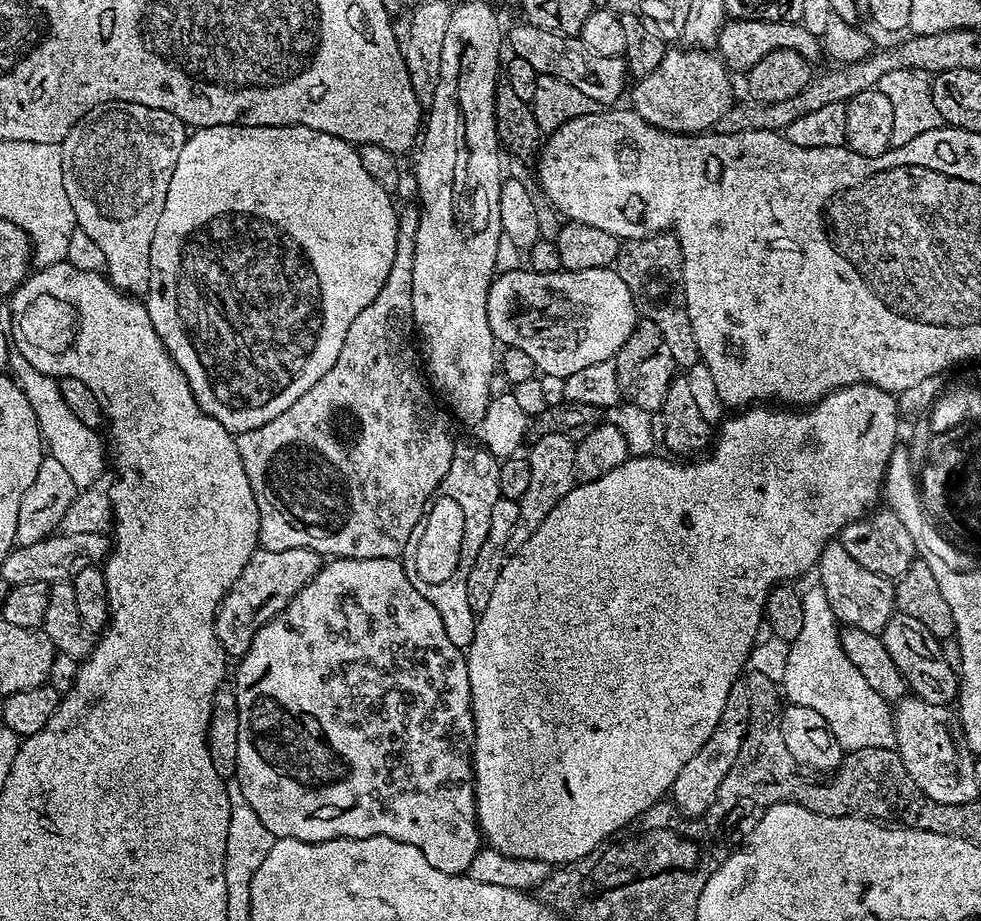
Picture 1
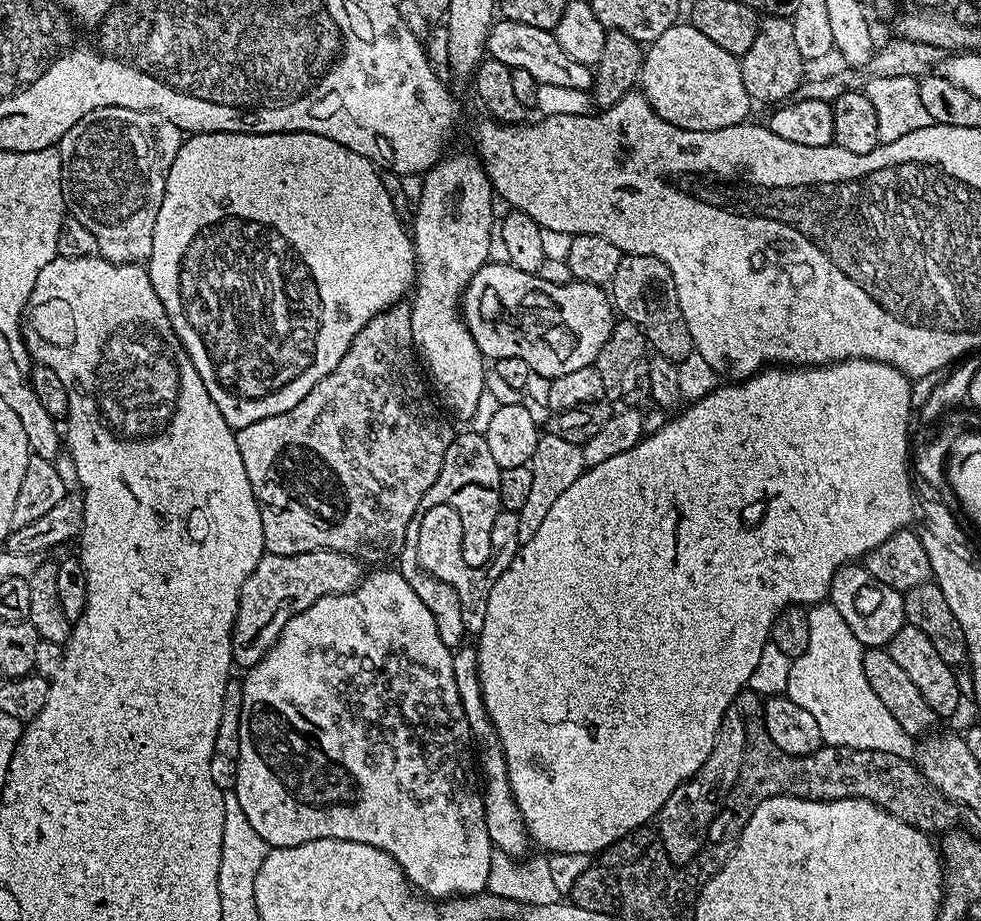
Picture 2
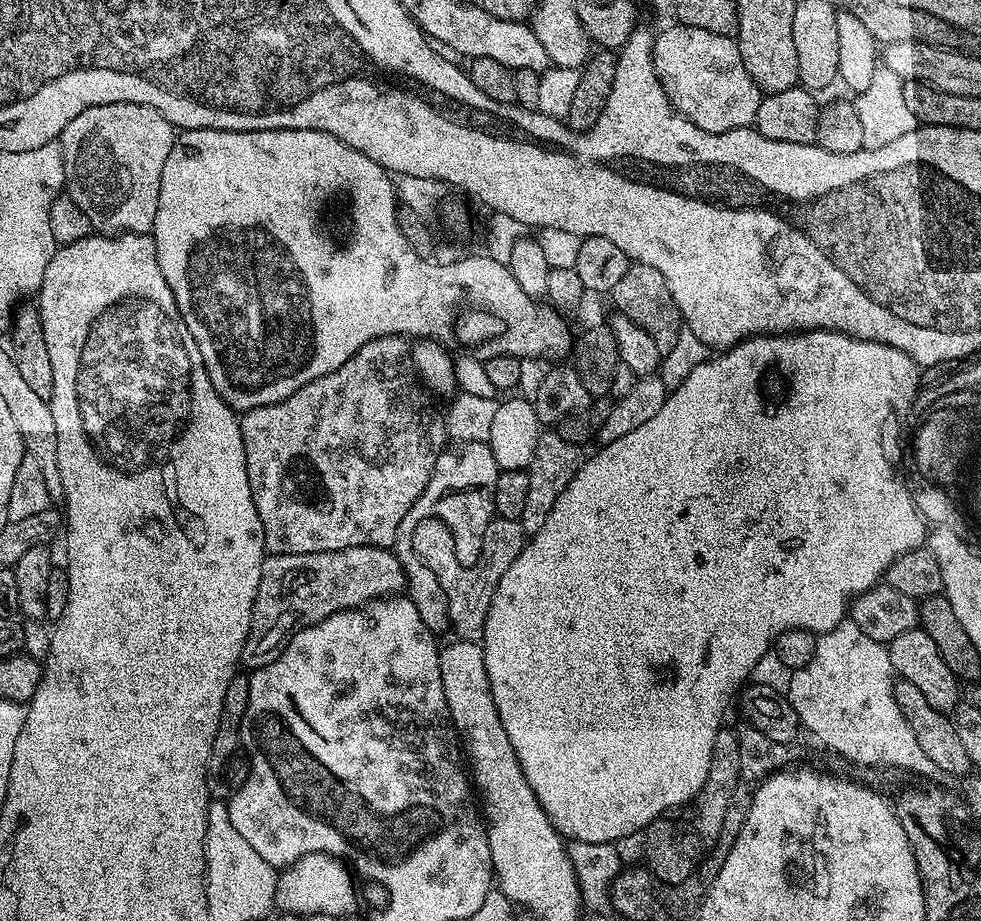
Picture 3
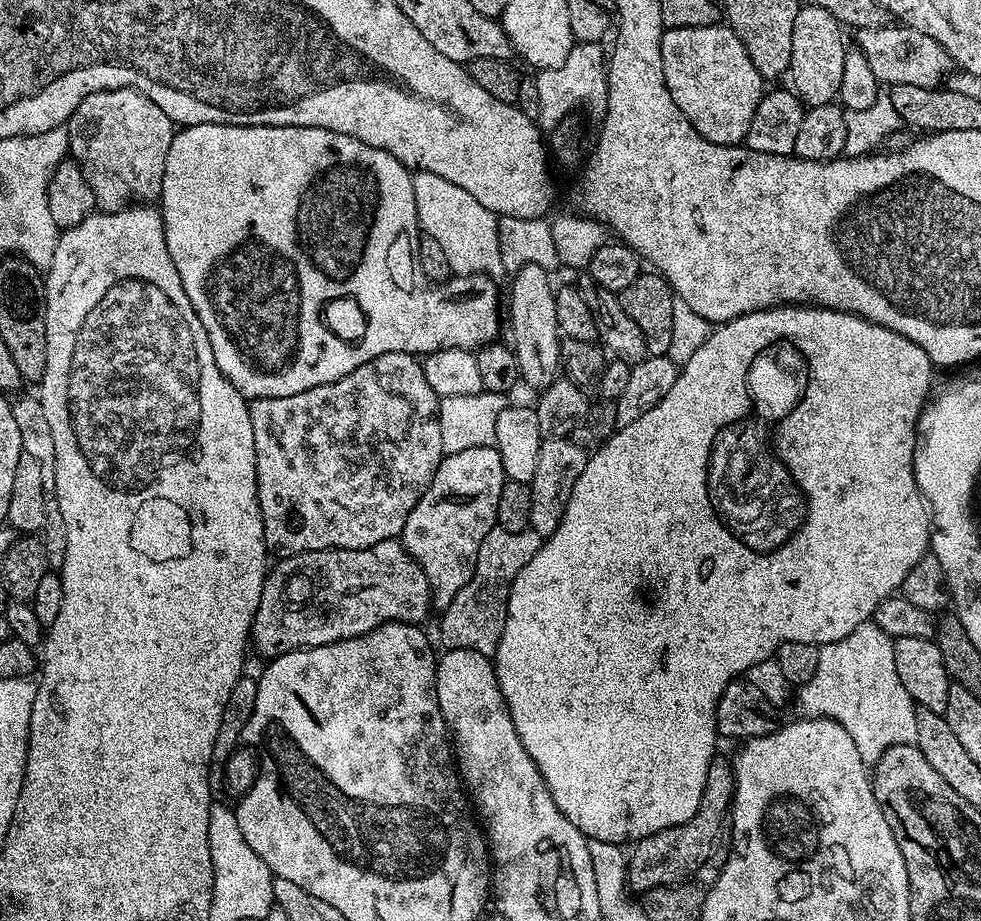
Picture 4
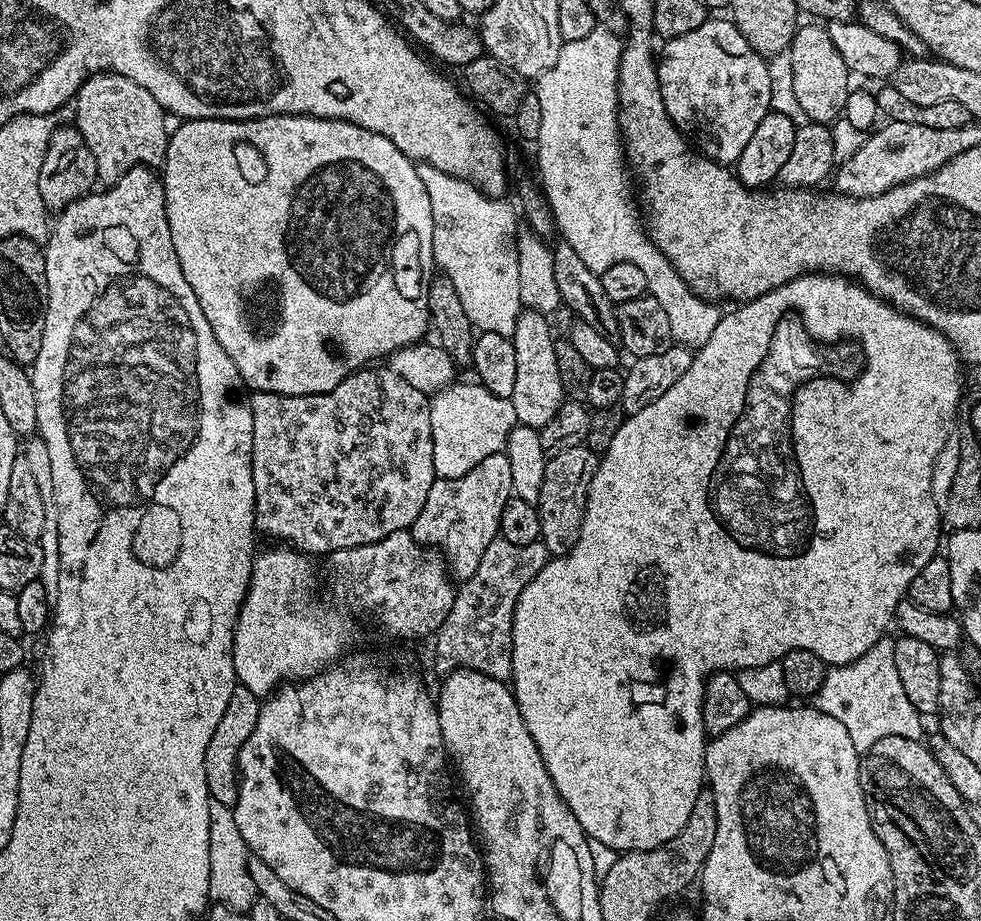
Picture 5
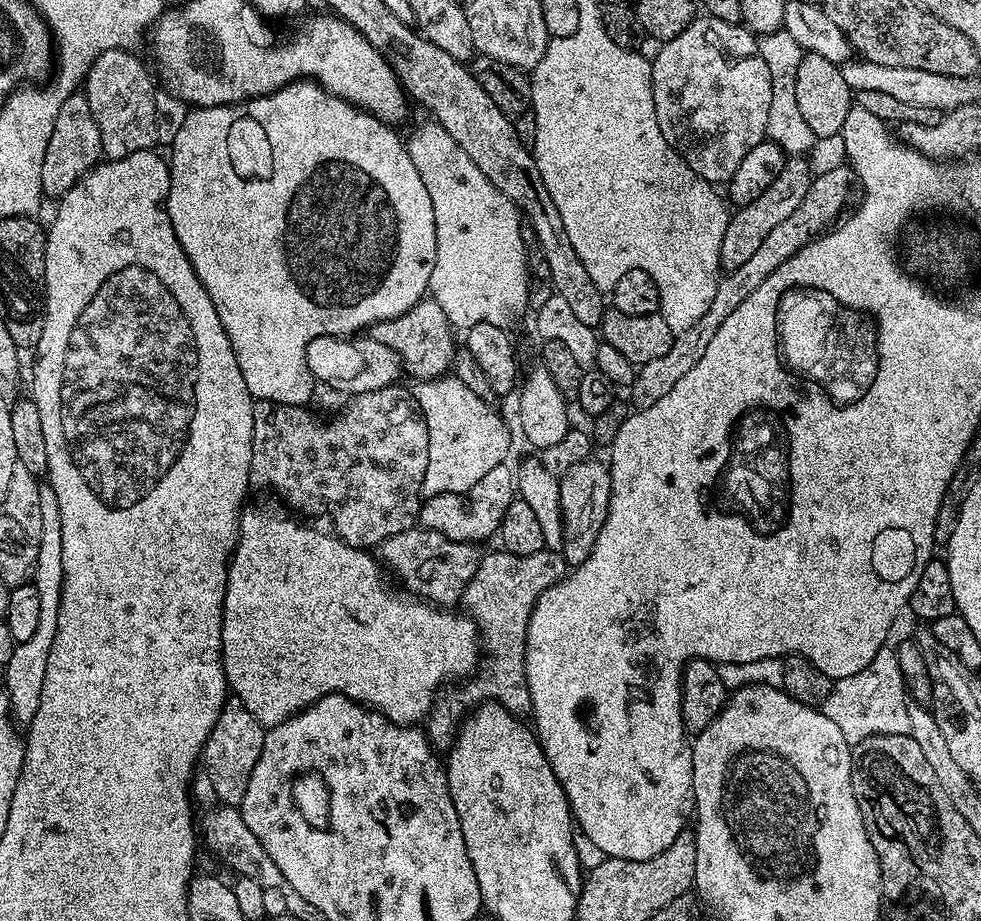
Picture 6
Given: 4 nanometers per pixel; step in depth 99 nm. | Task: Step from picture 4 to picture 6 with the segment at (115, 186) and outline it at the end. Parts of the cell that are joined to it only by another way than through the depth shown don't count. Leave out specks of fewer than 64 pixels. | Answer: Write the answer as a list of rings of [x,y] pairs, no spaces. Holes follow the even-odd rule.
[[[111,48],[102,54],[90,66],[82,91],[90,102],[90,114],[94,114],[94,122],[98,122],[98,130],[102,134],[104,156],[109,160],[126,158],[135,152],[147,152],[156,140],[156,88],[152,85],[153,73],[135,56],[136,52],[126,48]]]

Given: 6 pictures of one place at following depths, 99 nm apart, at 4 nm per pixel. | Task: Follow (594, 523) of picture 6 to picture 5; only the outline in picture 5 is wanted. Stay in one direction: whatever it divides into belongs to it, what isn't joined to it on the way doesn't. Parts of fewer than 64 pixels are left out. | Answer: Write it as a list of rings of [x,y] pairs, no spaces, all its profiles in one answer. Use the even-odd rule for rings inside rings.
[[[581,446],[553,452],[548,456],[546,472],[542,477],[542,494],[535,504],[540,519],[540,540],[549,553],[569,552],[580,537],[580,527],[584,517],[584,502],[588,499],[588,483],[598,463],[597,453]]]

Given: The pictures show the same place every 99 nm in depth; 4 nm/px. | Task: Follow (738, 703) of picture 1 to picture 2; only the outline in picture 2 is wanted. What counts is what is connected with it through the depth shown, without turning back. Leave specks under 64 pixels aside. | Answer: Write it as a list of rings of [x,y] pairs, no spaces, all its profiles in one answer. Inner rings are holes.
[[[733,706],[726,710],[722,718],[720,729],[714,738],[714,750],[710,750],[710,758],[706,758],[700,769],[686,783],[678,786],[678,790],[674,790],[670,798],[666,798],[659,810],[658,835],[673,865],[688,864],[699,854],[700,847],[708,836],[707,828],[715,822],[720,808],[722,812],[738,778],[738,770],[742,770],[742,754],[745,750],[746,726],[739,708]]]

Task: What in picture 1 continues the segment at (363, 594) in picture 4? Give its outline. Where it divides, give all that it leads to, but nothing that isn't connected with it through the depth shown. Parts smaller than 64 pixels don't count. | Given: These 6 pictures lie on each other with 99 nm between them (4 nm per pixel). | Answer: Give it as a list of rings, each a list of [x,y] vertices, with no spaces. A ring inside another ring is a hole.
[[[260,548],[250,558],[242,574],[230,586],[216,611],[214,634],[222,646],[225,657],[239,658],[250,650],[250,642],[262,625],[268,623],[276,613],[290,603],[318,574],[322,557],[314,550],[295,548],[294,550],[266,550]]]

